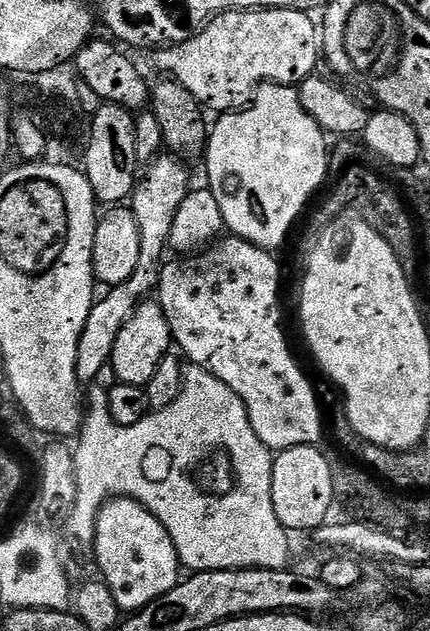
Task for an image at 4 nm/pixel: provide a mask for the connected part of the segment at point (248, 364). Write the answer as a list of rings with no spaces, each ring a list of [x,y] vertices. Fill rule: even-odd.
[[[233,235],[223,236],[221,239],[215,240],[209,247],[201,250],[197,255],[186,255],[181,259],[174,259],[178,261],[167,260],[163,264],[162,274],[158,277],[156,303],[162,308],[164,315],[168,319],[173,344],[177,348],[178,345],[182,348],[183,354],[181,353],[181,356],[190,365],[199,365],[201,369],[216,375],[216,379],[220,379],[225,385],[232,387],[232,391],[236,391],[236,395],[240,395],[240,399],[248,411],[252,431],[256,431],[256,435],[266,445],[267,449],[281,451],[292,447],[300,447],[301,445],[317,446],[319,444],[318,440],[322,437],[322,413],[318,410],[318,397],[314,394],[309,379],[302,374],[297,359],[290,354],[290,345],[286,342],[285,331],[282,330],[282,313],[278,310],[278,261],[274,257],[277,256],[269,249],[261,249]]]

